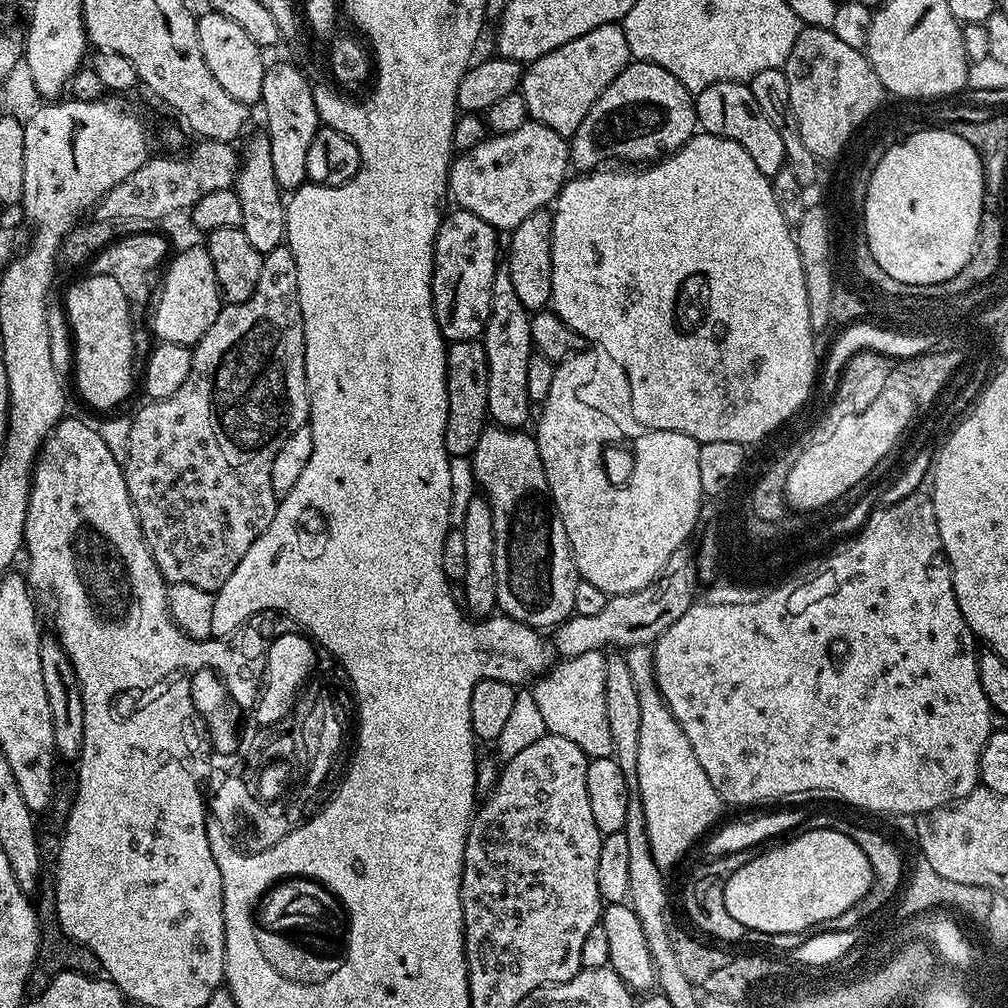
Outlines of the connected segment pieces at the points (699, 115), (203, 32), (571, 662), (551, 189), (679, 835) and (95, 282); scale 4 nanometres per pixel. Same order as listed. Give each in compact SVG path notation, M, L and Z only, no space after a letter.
M727 80L726 82L714 82L706 86L706 90L695 93L694 103L696 105L696 123L709 136L721 136L730 142L738 142L754 166L762 170L766 177L773 177L786 166L788 155L786 146L782 146L782 137L770 118L762 114L762 109L754 98L751 87L747 83L738 80Z
M208 10L205 13L204 17L201 15L197 19L196 25L198 42L202 42L202 58L206 58L210 74L214 74L214 79L226 89L230 98L249 106L259 105L266 67L266 61L260 57L262 48L251 40L250 35L242 30L238 22L231 21L221 12Z
M588 650L582 655L563 659L559 661L560 664L555 663L544 676L539 677L530 690L534 702L537 703L538 711L541 712L542 722L546 724L547 733L568 738L578 745L589 759L613 755L613 742L606 710L606 657L602 650Z
M529 122L510 134L489 135L469 152L459 153L448 170L448 194L456 199L457 209L478 214L482 222L508 234L530 214L545 211L555 201L569 172L569 141L546 126Z
M641 683L639 692L641 725L638 745L638 785L641 791L642 807L645 810L646 834L649 835L654 862L660 869L668 870L671 864L676 864L683 858L684 851L719 818L722 801L718 790L714 790L710 778L706 778L706 770L702 770L698 758L694 758L690 738L686 738L686 734L682 734L682 726L678 726L674 714L670 714L659 690L651 683Z
M85 276L85 280L78 281L68 292L68 324L72 327L72 340L76 343L76 388L90 407L116 410L132 392L132 366L136 354L134 326L130 322L126 294L122 294L118 282L109 276Z

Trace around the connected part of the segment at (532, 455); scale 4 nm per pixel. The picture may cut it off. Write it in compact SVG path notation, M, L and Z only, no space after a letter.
M499 426L485 427L478 446L472 451L472 469L481 493L486 494L490 510L494 514L494 570L498 578L496 603L499 611L513 616L518 622L529 624L537 630L555 629L573 615L574 586L578 579L576 564L572 560L572 548L566 538L566 530L552 505L552 495L546 482L546 470L538 454L535 435L527 431Z

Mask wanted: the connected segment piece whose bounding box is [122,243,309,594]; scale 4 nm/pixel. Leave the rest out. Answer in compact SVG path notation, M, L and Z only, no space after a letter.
M287 243L277 246L274 250L263 253L264 261L262 262L262 275L258 278L258 286L254 290L254 294L250 294L250 298L246 298L246 302L241 304L224 304L220 309L218 318L214 318L214 322L210 326L210 330L206 330L204 337L198 341L192 348L192 365L190 366L190 374L186 374L186 382L182 382L182 386L178 386L178 390L174 390L174 394L170 394L170 398L165 400L153 400L145 403L145 408L140 408L136 412L136 416L131 417L132 425L130 426L130 450L126 454L126 458L122 462L124 477L126 478L126 490L130 490L130 502L136 511L136 517L140 523L142 534L146 538L146 546L150 550L150 554L154 558L154 562L158 566L158 570L164 576L168 584L189 584L190 586L198 586L198 590L206 590L215 594L222 586L222 582L226 582L226 578L230 578L230 574L234 574L234 566L238 566L238 562L242 562L242 554L246 554L246 550L250 550L250 546L254 546L254 542L266 530L266 526L270 526L270 522L276 513L278 498L274 494L274 486L270 486L270 469L274 467L274 458L278 455L278 450L282 450L282 446L286 442L286 438L290 438L290 434L294 434L298 429L305 427L309 423L308 419L308 383L306 382L306 346L304 345L304 323L302 322L302 306L298 302L298 262L294 262L294 254L288 249Z

